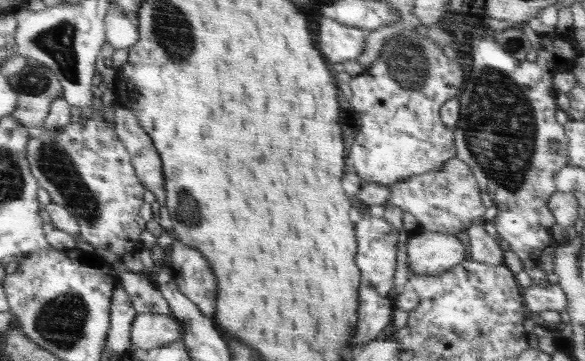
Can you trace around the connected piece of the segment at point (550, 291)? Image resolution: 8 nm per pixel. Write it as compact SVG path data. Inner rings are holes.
M533 283L524 292L524 302L529 313L535 316L542 310L556 310L561 313L568 306L566 293L557 283L547 287L539 287Z

